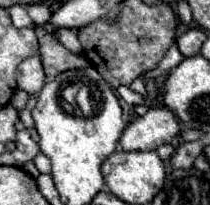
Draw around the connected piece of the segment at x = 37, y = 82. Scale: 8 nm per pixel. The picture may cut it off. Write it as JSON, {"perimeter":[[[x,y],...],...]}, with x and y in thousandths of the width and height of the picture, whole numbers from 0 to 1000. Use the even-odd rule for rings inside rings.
{"perimeter":[[[148,273],[110,293],[81,332],[81,429],[119,439],[129,459],[186,459],[214,410],[214,361],[186,273]]]}

